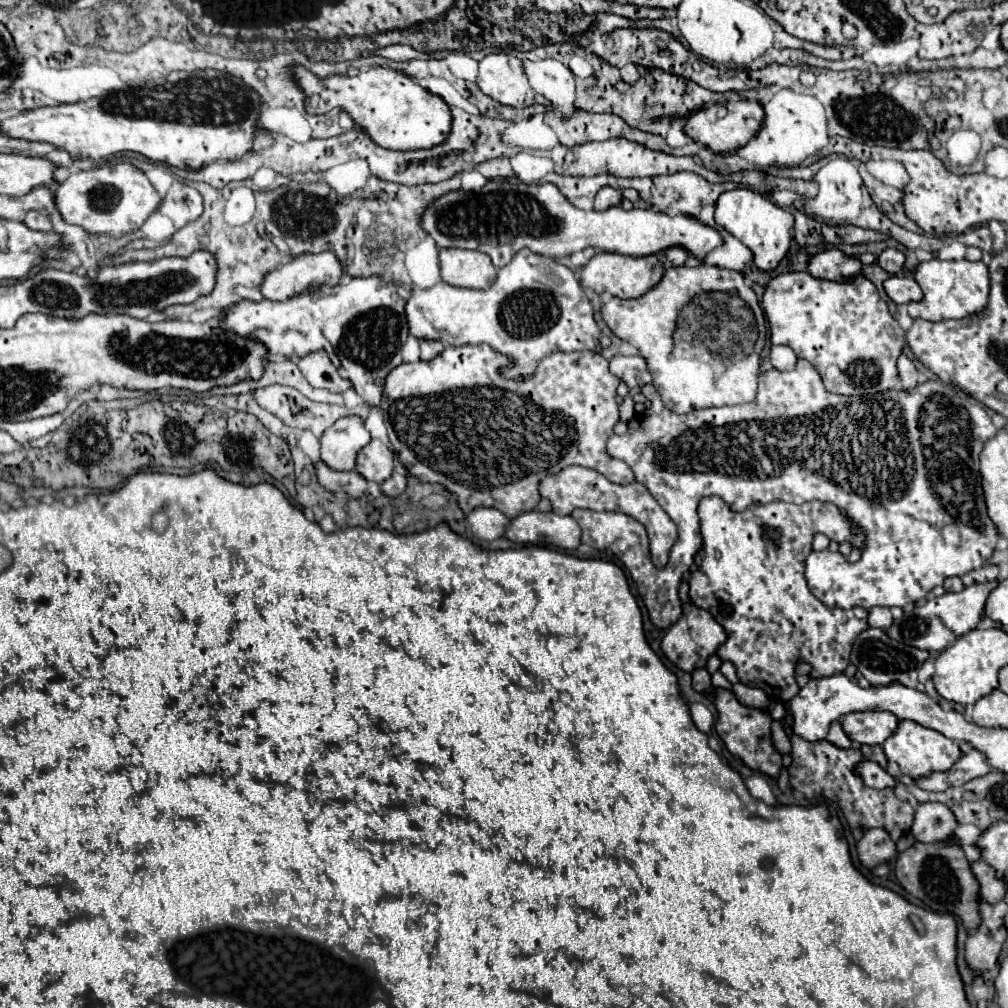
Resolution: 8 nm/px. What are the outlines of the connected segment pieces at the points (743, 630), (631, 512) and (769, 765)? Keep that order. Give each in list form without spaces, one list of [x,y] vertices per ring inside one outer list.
[[[710,496],[710,498],[702,498],[702,500],[700,500],[698,518],[700,518],[700,534],[702,534],[702,544],[704,544],[706,556],[704,556],[700,568],[698,568],[698,570],[692,574],[692,578],[690,578],[690,600],[692,600],[698,608],[708,610],[708,612],[724,626],[724,630],[726,630],[726,634],[728,634],[728,640],[718,648],[716,654],[718,654],[720,660],[728,660],[728,662],[734,664],[736,674],[738,674],[738,680],[740,680],[742,684],[746,684],[746,686],[754,686],[754,688],[764,690],[770,700],[788,702],[788,700],[790,700],[792,696],[796,696],[800,690],[799,685],[796,684],[796,664],[798,664],[798,662],[810,664],[810,668],[812,668],[812,670],[810,670],[810,678],[822,678],[822,676],[842,674],[842,672],[846,670],[846,666],[848,666],[848,656],[850,656],[854,638],[856,638],[860,632],[864,632],[864,630],[870,628],[870,626],[868,626],[868,610],[864,610],[864,608],[842,610],[842,608],[828,608],[828,606],[824,606],[824,604],[822,604],[818,598],[814,598],[814,594],[808,590],[808,584],[806,584],[806,578],[804,578],[804,560],[806,560],[806,556],[812,552],[812,538],[814,538],[814,534],[818,534],[818,532],[826,534],[830,540],[836,540],[836,542],[848,540],[852,546],[858,546],[858,548],[862,548],[862,544],[864,544],[862,532],[860,532],[860,530],[852,532],[848,518],[844,518],[834,504],[830,504],[830,502],[818,502],[818,500],[816,500],[816,502],[806,502],[806,504],[800,504],[800,506],[796,506],[796,504],[782,504],[782,502],[770,502],[770,504],[764,504],[764,506],[748,506],[748,510],[734,512],[734,510],[730,510],[730,506],[728,506],[722,498]]]
[[[568,466],[564,470],[560,470],[558,474],[546,476],[540,482],[538,490],[540,490],[542,498],[548,498],[552,502],[554,514],[570,514],[576,508],[588,508],[588,510],[616,510],[616,512],[624,512],[624,514],[636,518],[638,522],[644,524],[644,528],[648,532],[650,554],[652,554],[654,566],[656,568],[666,566],[670,548],[678,538],[676,524],[670,520],[670,516],[662,510],[662,506],[650,496],[650,492],[640,482],[632,482],[632,484],[622,486],[622,484],[610,482],[608,478],[604,478],[596,470],[582,468],[582,466]]]
[[[722,688],[716,690],[714,704],[716,704],[716,710],[718,710],[716,732],[724,740],[726,748],[734,756],[742,758],[752,770],[758,770],[758,772],[768,774],[770,778],[776,778],[778,772],[780,772],[780,768],[782,768],[782,756],[774,748],[774,744],[772,744],[772,736],[770,736],[772,718],[768,716],[768,712],[740,704],[730,690],[722,690]]]

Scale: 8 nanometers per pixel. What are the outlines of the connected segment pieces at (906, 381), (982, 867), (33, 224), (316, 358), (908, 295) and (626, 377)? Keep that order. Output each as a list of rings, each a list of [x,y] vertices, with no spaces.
[[[904,354],[898,358],[898,374],[900,374],[904,390],[910,390],[918,384],[918,370],[916,370],[914,362]]]
[[[978,860],[972,864],[972,872],[980,882],[980,896],[982,900],[996,904],[1006,896],[1006,882],[996,876],[992,866],[988,866],[984,860]]]
[[[28,210],[28,212],[26,212],[24,224],[26,224],[28,228],[32,228],[32,230],[40,230],[40,232],[48,232],[48,230],[52,230],[52,222],[50,222],[50,218],[48,218],[48,216],[42,216],[42,214],[36,212],[36,210]]]
[[[324,350],[300,358],[298,368],[314,388],[324,388],[334,394],[344,394],[346,390],[352,390],[352,384],[346,378],[340,378],[336,366],[332,366]]]
[[[892,276],[884,282],[884,290],[888,298],[896,304],[908,304],[908,302],[918,302],[924,294],[918,286],[918,282],[912,276]]]
[[[614,356],[610,360],[610,372],[626,382],[630,390],[652,382],[646,360],[642,356]]]

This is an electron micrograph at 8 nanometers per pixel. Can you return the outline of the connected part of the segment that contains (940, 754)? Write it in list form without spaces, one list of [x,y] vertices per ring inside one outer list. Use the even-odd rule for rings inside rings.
[[[902,720],[896,728],[896,732],[882,744],[884,754],[890,762],[896,762],[900,766],[900,772],[910,776],[910,778],[920,778],[920,776],[930,776],[932,772],[946,772],[960,756],[958,742],[946,738],[944,734],[924,728],[918,722]]]

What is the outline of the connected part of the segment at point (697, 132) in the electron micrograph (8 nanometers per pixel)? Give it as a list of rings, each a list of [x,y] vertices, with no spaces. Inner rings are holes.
[[[740,100],[740,102],[728,102],[726,104],[728,114],[724,118],[716,116],[716,108],[708,108],[708,110],[698,110],[694,112],[684,130],[690,138],[694,138],[696,142],[708,146],[712,152],[722,152],[722,154],[734,154],[740,146],[744,146],[750,138],[756,136],[756,130],[760,130],[760,122],[764,120],[764,110],[758,102],[750,102],[750,100]]]

